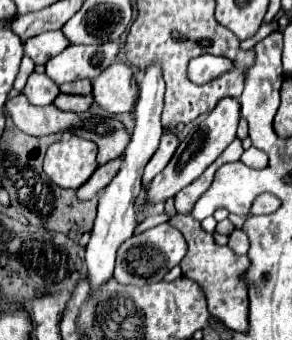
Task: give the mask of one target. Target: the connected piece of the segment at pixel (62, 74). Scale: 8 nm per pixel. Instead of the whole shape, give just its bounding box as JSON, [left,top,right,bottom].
[45,42,119,84]

